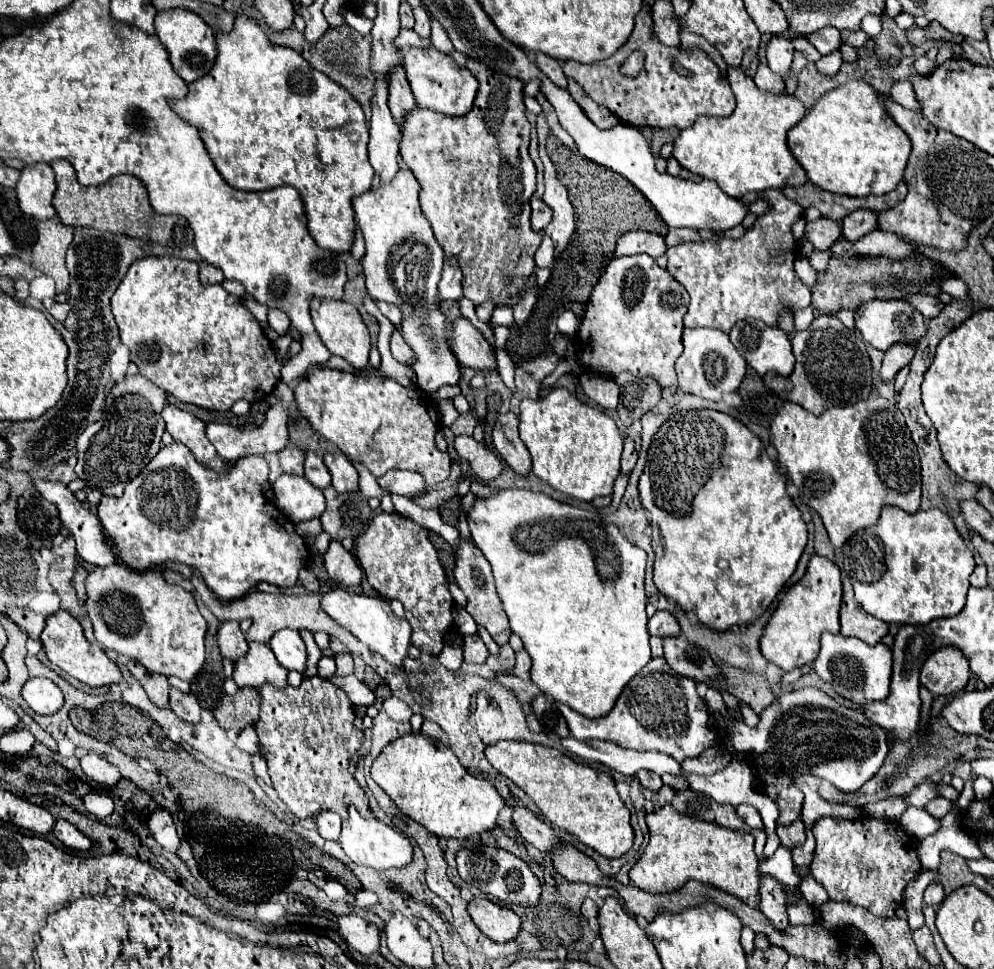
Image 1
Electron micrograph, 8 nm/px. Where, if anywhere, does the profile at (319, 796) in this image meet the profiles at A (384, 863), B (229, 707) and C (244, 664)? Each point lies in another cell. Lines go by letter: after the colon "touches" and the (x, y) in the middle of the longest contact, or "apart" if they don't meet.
A: touches (356, 810)
B: touches (259, 708)
C: touches (273, 685)

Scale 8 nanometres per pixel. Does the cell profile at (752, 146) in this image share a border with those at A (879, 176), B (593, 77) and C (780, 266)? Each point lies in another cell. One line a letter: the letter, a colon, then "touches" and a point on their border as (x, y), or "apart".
A: touches (789, 148)
B: touches (718, 116)
C: touches (770, 187)

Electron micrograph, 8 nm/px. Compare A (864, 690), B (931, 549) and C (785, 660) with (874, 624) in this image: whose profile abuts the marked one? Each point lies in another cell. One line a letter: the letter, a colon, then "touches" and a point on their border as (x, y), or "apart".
A: touches (859, 639)
B: touches (861, 604)
C: touches (841, 604)

